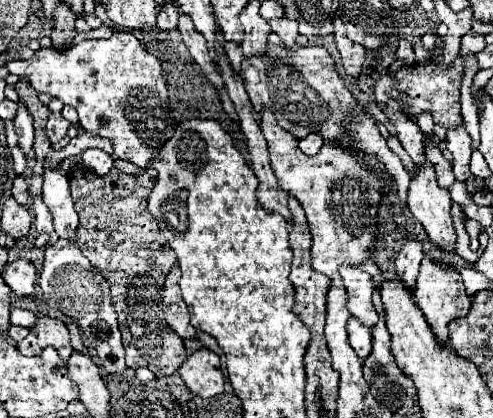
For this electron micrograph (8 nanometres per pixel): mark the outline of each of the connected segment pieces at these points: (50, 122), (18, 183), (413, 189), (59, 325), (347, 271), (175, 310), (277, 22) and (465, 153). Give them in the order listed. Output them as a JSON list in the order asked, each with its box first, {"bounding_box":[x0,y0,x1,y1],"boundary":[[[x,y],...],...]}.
[{"bounding_box":[44,114,70,144],"boundary":[[[50,114],[46,120],[46,126],[44,126],[44,132],[46,132],[50,144],[56,144],[62,136],[66,136],[68,126],[70,126],[70,122],[66,122],[60,114]]]},{"bounding_box":[12,176,28,204],"boundary":[[[22,176],[14,178],[14,186],[12,186],[12,196],[20,202],[20,204],[28,204],[28,184]]]},{"bounding_box":[406,160,456,250],"boundary":[[[428,160],[422,166],[416,166],[406,202],[430,240],[444,250],[454,250],[456,232],[450,218],[450,192],[438,186],[434,166]]]},{"bounding_box":[16,316,74,362],"boundary":[[[38,316],[38,324],[30,328],[30,334],[16,346],[26,356],[38,356],[44,352],[44,348],[54,346],[64,362],[68,362],[68,358],[74,352],[66,324],[62,320],[54,320],[48,316]]]},{"bounding_box":[340,266,378,326],"boundary":[[[342,266],[340,276],[348,294],[350,314],[358,316],[366,326],[374,326],[378,322],[378,314],[372,306],[372,292],[374,292],[372,276],[354,266]]]},{"bounding_box":[164,264,198,338],"boundary":[[[174,264],[164,284],[164,294],[166,294],[164,296],[164,318],[168,326],[174,332],[178,332],[180,338],[194,338],[198,336],[198,330],[190,324],[190,314],[188,314],[186,302],[182,300],[178,280],[180,280],[180,268],[178,264]]]},{"bounding_box":[270,18,298,48],"boundary":[[[272,18],[270,22],[272,32],[276,32],[286,48],[292,48],[296,44],[296,36],[298,36],[298,22],[296,20],[288,20],[288,18]]]},{"bounding_box":[446,124,472,180],"boundary":[[[464,124],[452,126],[446,132],[446,148],[452,152],[452,162],[454,162],[454,176],[456,180],[468,180],[470,178],[470,152],[472,152],[472,138],[466,130]]]}]

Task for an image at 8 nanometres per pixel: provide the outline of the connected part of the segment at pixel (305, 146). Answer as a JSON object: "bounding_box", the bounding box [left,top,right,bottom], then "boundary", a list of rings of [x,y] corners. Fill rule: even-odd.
{"bounding_box":[300,134,324,156],"boundary":[[[308,134],[306,138],[300,140],[300,150],[306,152],[308,156],[314,156],[322,148],[322,144],[324,144],[324,140],[320,134]]]}

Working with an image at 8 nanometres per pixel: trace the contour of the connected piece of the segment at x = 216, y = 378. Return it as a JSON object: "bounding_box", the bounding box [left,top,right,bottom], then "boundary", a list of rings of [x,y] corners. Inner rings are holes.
{"bounding_box":[178,348,224,398],"boundary":[[[200,348],[192,352],[178,372],[184,384],[200,398],[212,398],[224,392],[224,376],[220,372],[220,358],[208,348]]]}

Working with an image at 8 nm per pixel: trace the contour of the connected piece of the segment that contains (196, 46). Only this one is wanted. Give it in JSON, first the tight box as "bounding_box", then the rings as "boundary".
{"bounding_box":[178,14,224,90],"boundary":[[[180,14],[180,18],[178,18],[178,30],[180,30],[182,40],[184,40],[184,44],[188,46],[192,58],[200,64],[202,72],[206,74],[206,78],[216,86],[216,90],[222,90],[224,82],[222,82],[222,76],[220,76],[220,70],[218,70],[216,62],[214,62],[212,56],[210,56],[208,42],[206,42],[206,38],[204,38],[202,34],[196,32],[192,20],[186,18],[186,14]]]}

